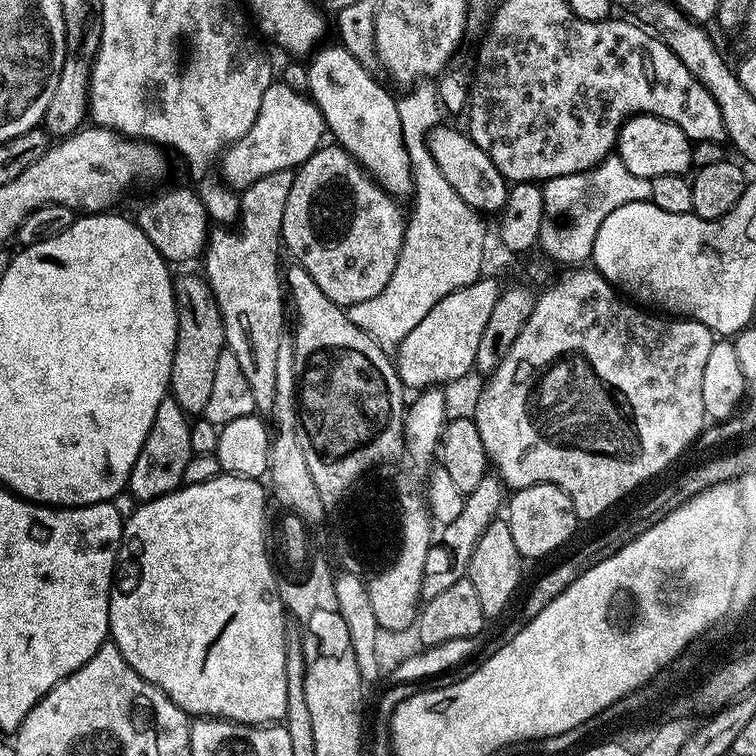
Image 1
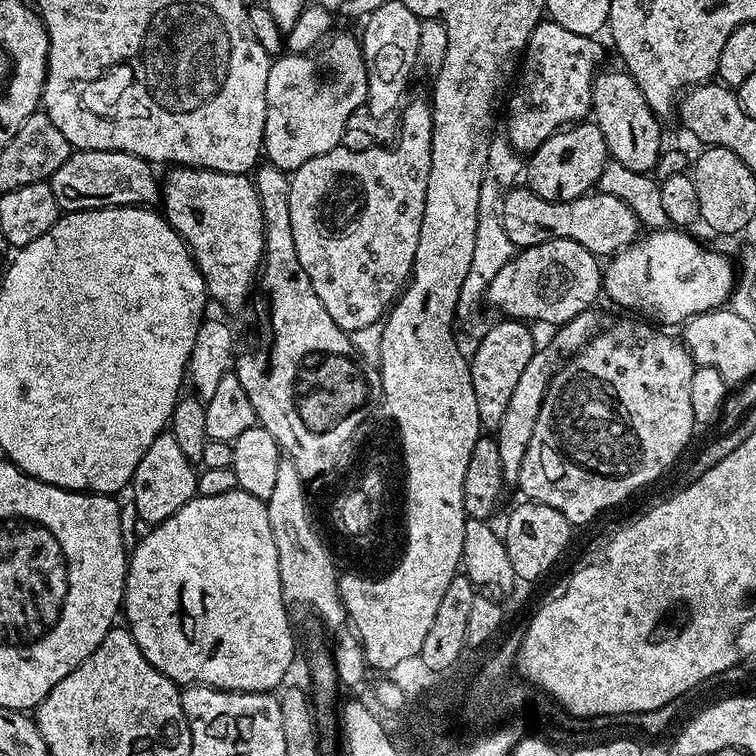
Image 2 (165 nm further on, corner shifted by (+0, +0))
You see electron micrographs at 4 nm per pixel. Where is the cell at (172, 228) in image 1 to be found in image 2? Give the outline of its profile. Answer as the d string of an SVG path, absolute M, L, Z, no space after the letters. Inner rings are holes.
M76 150L50 178L54 202L58 202L65 213L85 212L88 208L156 206L162 200L162 184L152 171L149 161L129 152Z

